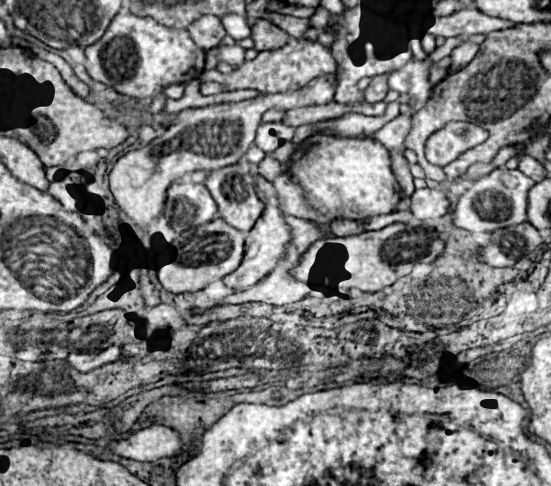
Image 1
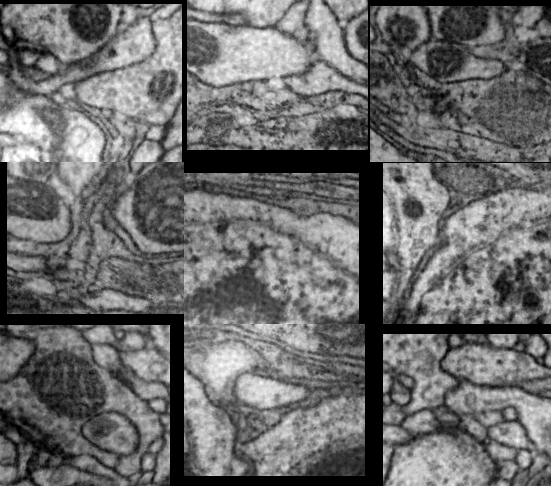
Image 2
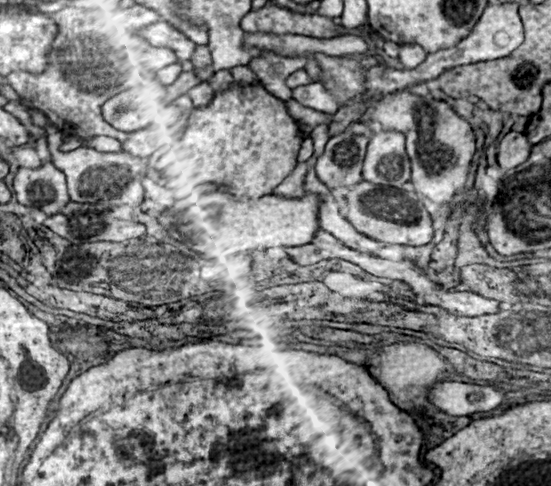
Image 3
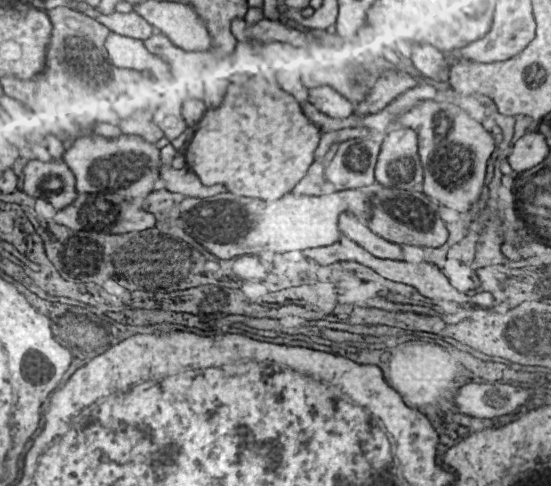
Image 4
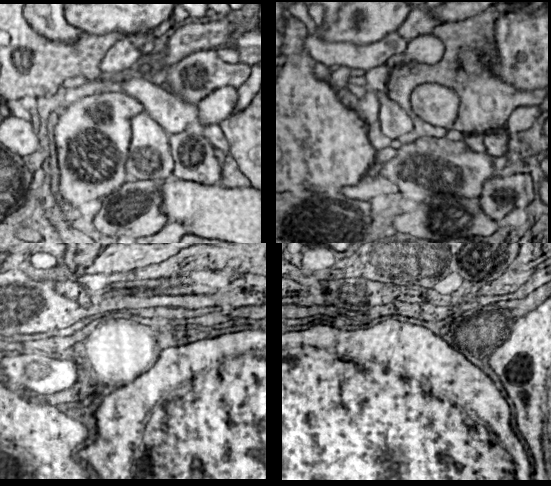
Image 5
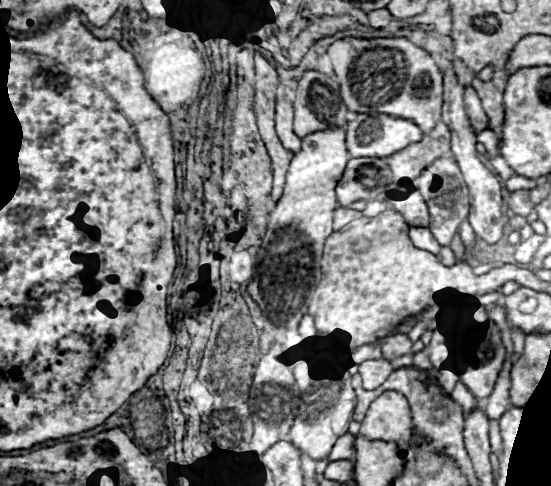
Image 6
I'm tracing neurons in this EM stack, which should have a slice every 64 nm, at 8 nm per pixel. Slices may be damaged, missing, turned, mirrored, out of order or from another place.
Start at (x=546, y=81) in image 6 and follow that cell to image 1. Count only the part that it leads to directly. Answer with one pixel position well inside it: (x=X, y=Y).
(x=137, y=57)

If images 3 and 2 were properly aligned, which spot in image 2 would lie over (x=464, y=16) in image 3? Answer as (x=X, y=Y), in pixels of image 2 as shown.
(x=99, y=25)

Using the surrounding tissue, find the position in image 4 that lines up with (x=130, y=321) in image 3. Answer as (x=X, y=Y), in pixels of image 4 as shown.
(x=134, y=312)

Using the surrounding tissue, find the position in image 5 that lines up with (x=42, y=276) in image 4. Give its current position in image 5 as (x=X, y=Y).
(x=520, y=278)

